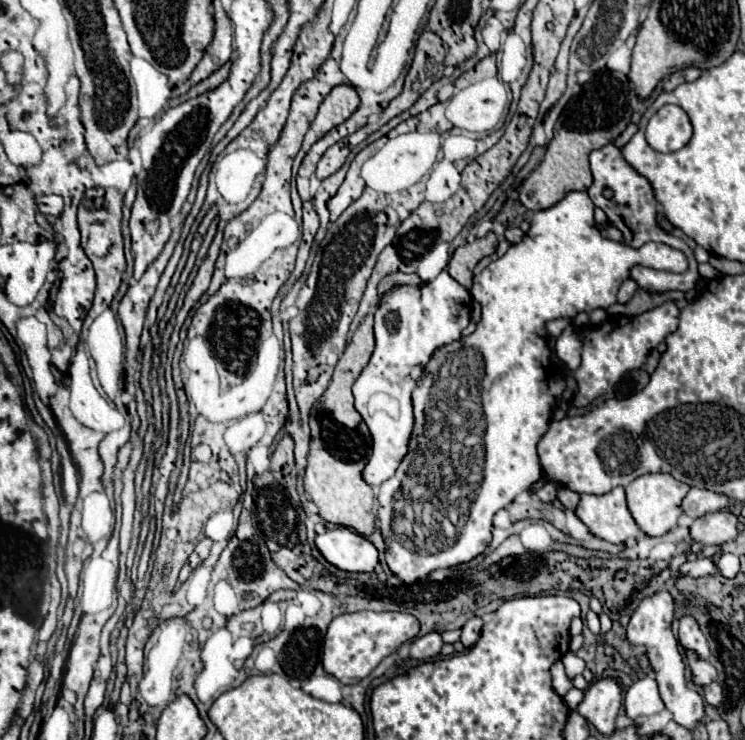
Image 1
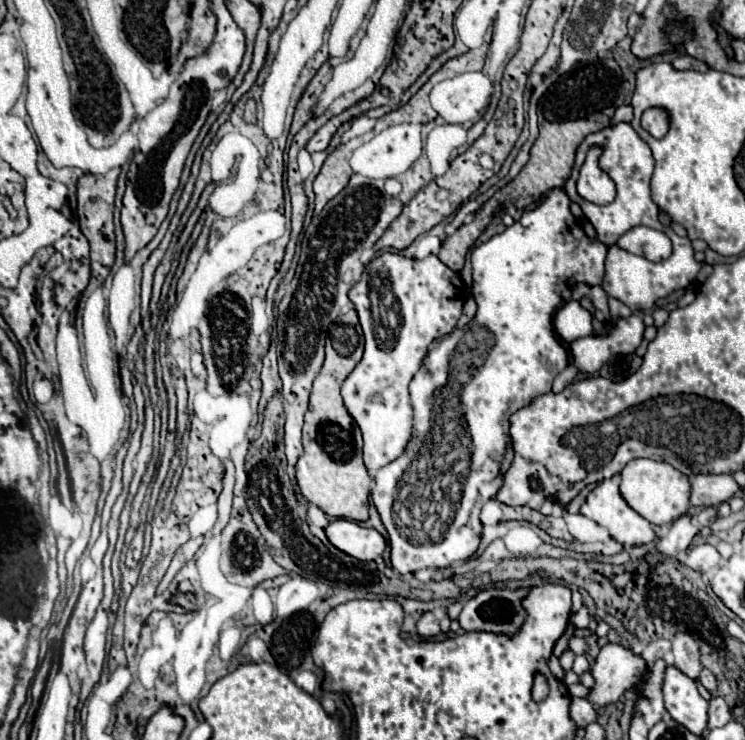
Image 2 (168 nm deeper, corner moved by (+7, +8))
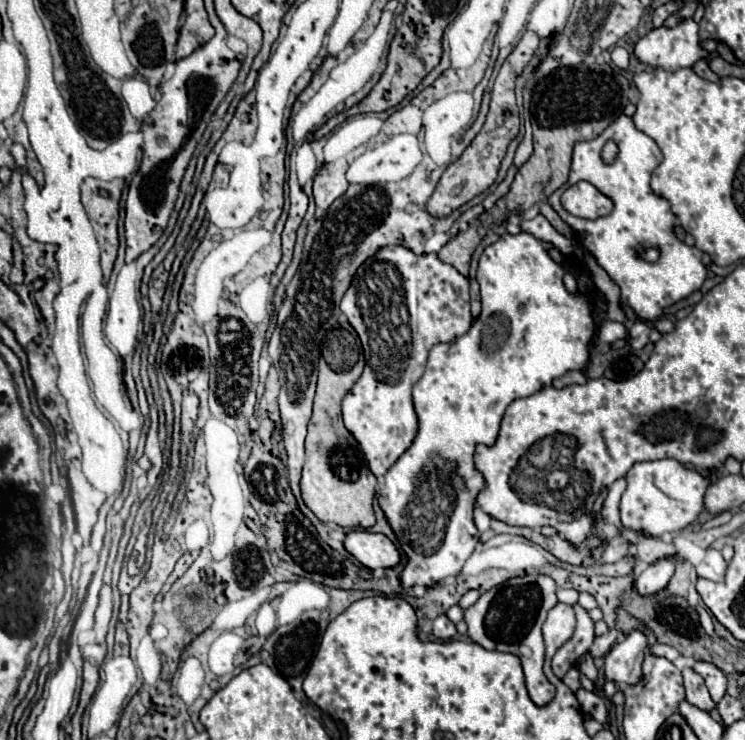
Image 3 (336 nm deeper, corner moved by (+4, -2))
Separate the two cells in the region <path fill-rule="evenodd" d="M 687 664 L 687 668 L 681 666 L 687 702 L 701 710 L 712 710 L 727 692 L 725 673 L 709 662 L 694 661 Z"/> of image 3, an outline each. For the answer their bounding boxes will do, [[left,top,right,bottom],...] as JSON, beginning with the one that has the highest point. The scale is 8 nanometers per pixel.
[[692,662,728,705],[681,663,716,710]]

